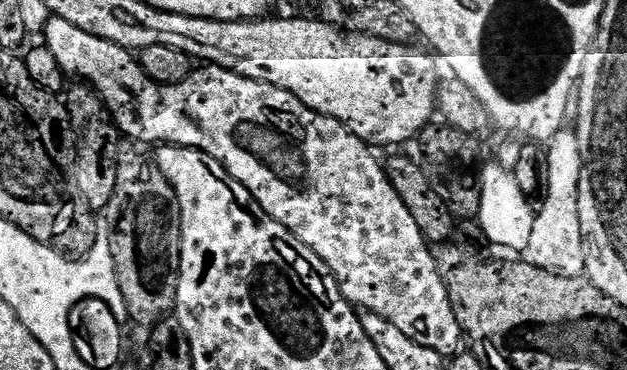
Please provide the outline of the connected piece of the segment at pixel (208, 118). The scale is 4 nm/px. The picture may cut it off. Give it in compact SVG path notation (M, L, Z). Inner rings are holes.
M52 16L47 24L45 46L51 51L53 58L57 58L63 73L68 77L77 76L73 78L86 82L94 89L94 93L103 100L104 105L111 112L116 127L124 137L132 136L135 140L144 140L147 144L155 144L154 146L175 144L179 148L196 148L217 158L217 162L221 162L221 166L225 166L225 170L229 170L229 174L233 178L237 178L237 182L241 182L241 186L249 189L253 198L257 198L257 202L263 207L265 214L269 214L274 220L281 222L281 226L285 226L298 240L305 242L305 246L309 246L313 250L313 254L320 256L325 262L325 266L329 266L329 270L335 275L335 281L343 291L345 299L356 309L366 310L385 318L393 326L397 326L397 330L401 330L401 334L413 338L413 342L421 342L421 346L429 346L429 350L437 350L444 354L455 354L460 351L464 334L459 329L459 323L453 314L453 306L449 302L445 282L441 282L441 274L435 265L432 245L428 243L422 230L418 228L413 214L407 209L405 199L400 196L400 190L387 175L381 160L379 164L378 158L371 153L374 151L367 143L352 134L341 122L313 111L309 106L305 106L305 102L301 102L296 96L289 94L289 90L281 90L272 84L257 82L253 78L245 78L241 74L233 74L224 68L199 66L192 71L189 78L185 78L181 82L158 84L145 74L145 70L133 55L132 49L117 46L105 38L97 38L97 34L89 34L85 30L81 30L81 26L73 26L73 22L65 22L65 18L60 16Z

